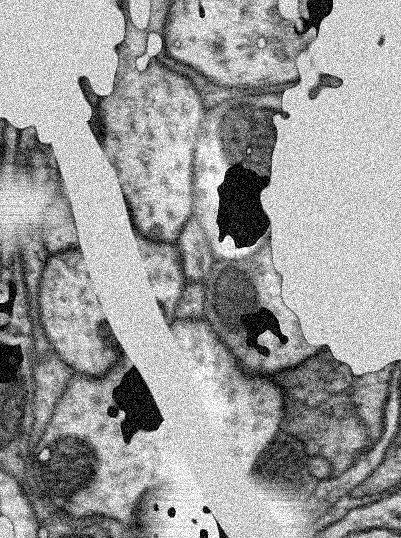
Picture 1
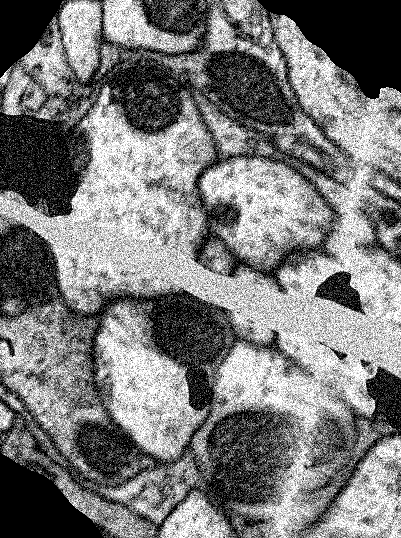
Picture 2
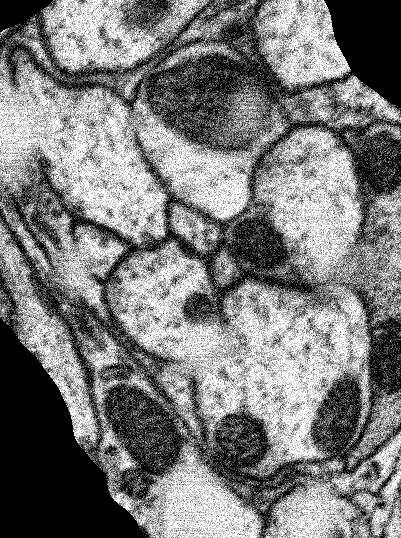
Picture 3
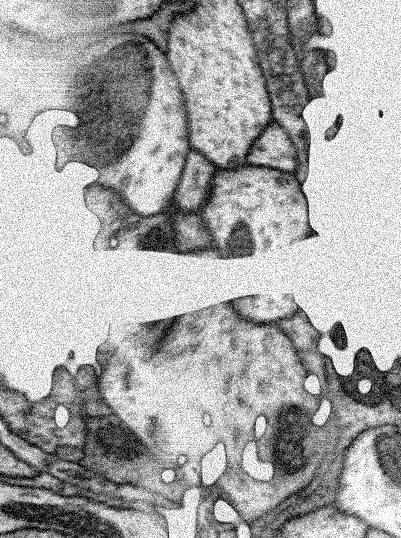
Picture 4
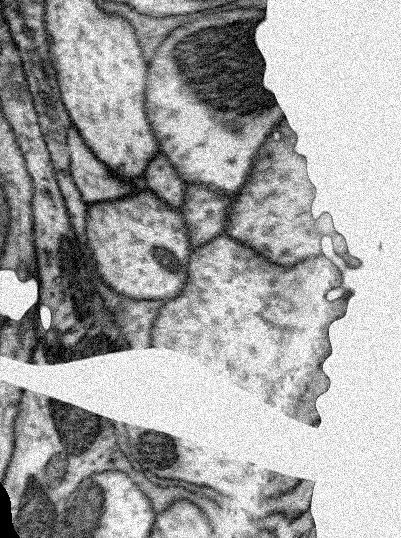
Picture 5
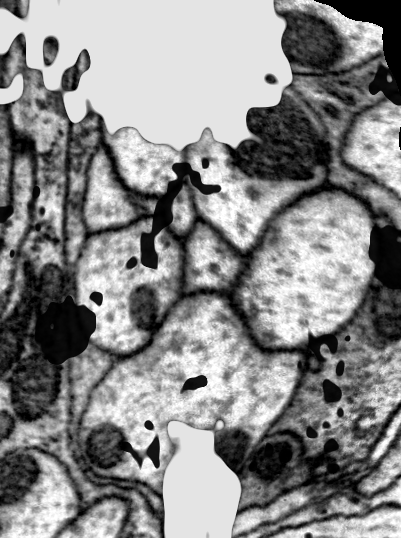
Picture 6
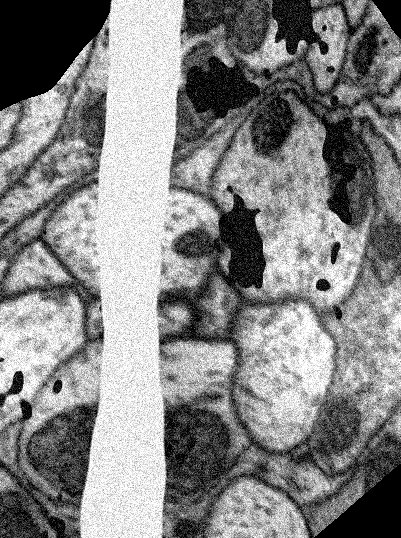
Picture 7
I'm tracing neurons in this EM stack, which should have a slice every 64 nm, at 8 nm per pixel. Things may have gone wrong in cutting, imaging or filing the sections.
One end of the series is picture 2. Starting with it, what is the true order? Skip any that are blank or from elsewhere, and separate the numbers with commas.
2, 1, 3, 4, 7, 5, 6

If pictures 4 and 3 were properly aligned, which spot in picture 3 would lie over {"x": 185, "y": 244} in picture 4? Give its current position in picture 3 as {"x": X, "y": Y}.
{"x": 237, "y": 265}

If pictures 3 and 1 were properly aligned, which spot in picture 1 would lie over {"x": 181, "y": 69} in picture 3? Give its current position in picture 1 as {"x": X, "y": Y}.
{"x": 268, "y": 107}

